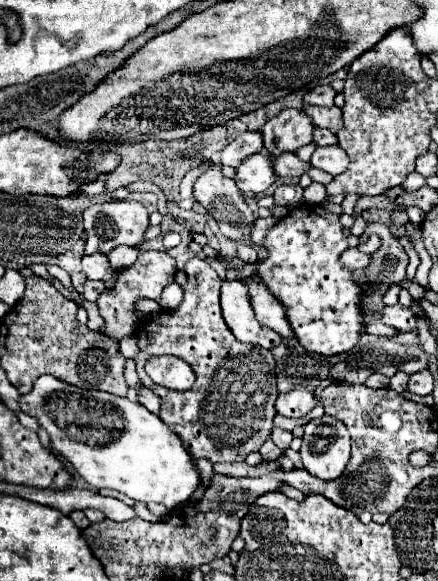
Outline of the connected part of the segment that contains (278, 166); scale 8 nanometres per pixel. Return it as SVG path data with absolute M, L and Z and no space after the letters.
M282 152L282 156L278 156L278 160L272 158L272 168L280 178L296 178L302 176L306 172L310 164L302 162L294 152Z

